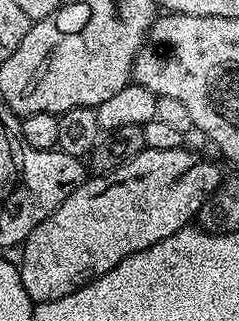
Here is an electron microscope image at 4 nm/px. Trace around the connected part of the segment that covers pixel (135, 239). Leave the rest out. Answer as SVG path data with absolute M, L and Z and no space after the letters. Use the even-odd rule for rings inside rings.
M182 145L175 149L153 149L146 147L144 151L127 161L120 169L108 177L89 177L78 185L71 197L63 201L25 238L20 248L21 280L23 289L32 297L34 304L55 301L59 297L67 297L72 291L87 286L98 275L107 273L119 265L131 253L139 253L159 241L163 237L171 237L171 233L179 233L179 229L190 226L205 198L221 184L223 171L220 171L209 159L188 151Z

